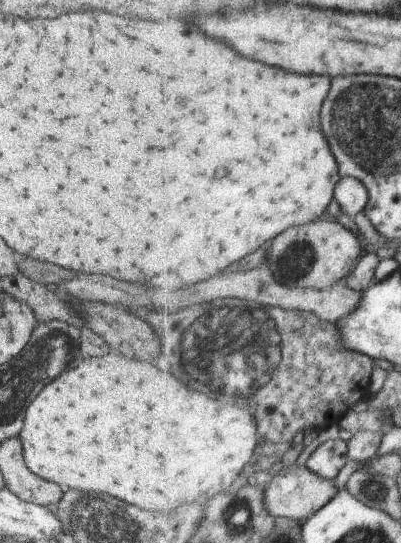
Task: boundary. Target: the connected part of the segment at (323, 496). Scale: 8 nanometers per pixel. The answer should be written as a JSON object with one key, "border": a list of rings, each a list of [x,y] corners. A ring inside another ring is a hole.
{"border":[[[307,465],[283,467],[277,473],[268,488],[264,491],[264,502],[267,511],[275,518],[293,518],[308,520],[318,509],[324,508],[337,493],[335,483],[323,479],[313,472]]]}

